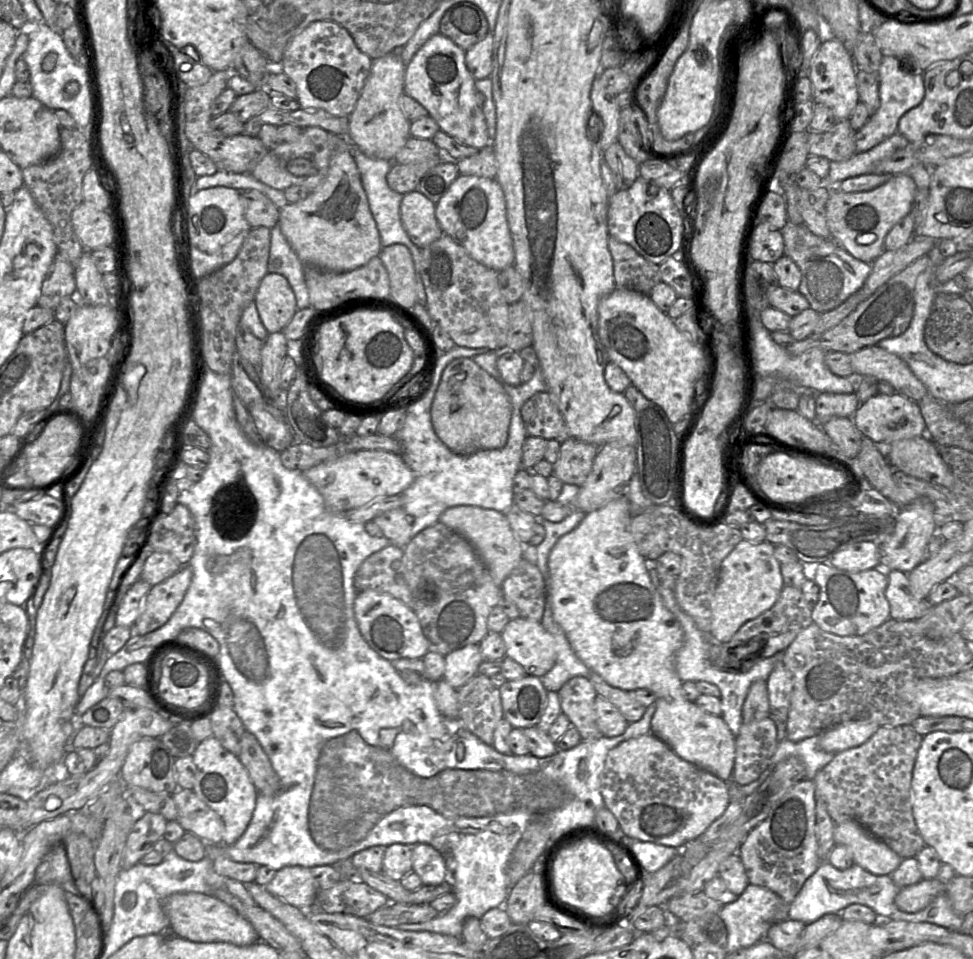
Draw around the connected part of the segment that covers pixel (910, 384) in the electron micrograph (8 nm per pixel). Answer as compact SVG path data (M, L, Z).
M876 345L849 355L854 373L875 377L879 382L887 382L897 393L917 403L929 395L924 384L897 355Z

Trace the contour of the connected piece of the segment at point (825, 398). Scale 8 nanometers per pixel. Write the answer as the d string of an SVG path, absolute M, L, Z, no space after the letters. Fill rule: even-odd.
M816 393L816 418L815 421L820 426L832 417L852 418L859 406L856 393L851 394L832 394Z

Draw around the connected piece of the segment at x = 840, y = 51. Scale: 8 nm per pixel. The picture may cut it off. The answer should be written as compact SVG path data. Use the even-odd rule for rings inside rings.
M823 38L818 52L811 62L808 73L812 83L812 100L815 104L829 107L838 120L849 119L858 104L859 95L856 79L856 64L851 53L835 38Z

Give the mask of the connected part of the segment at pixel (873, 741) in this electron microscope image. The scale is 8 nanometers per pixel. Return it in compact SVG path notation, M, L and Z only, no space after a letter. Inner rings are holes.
M912 725L880 727L864 744L835 754L813 777L816 802L822 800L835 824L854 820L903 859L915 857L926 846L912 810L911 781L923 736Z

